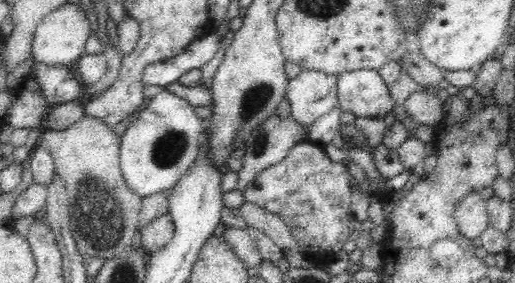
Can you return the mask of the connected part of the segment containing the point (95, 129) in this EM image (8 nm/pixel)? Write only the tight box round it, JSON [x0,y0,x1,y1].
[37,116,142,259]

